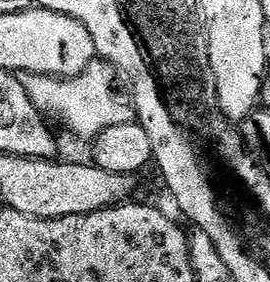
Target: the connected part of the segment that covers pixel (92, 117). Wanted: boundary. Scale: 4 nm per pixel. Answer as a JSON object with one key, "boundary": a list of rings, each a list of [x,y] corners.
{"boundary":[[[94,61],[85,71],[78,73],[72,79],[55,79],[52,75],[31,75],[28,71],[19,72],[18,78],[20,84],[26,89],[30,101],[34,101],[34,105],[41,113],[48,117],[53,115],[58,122],[65,123],[78,138],[91,141],[98,137],[98,133],[102,133],[102,129],[110,129],[110,125],[126,125],[137,122],[136,108],[127,98],[120,99],[115,85],[112,84],[112,75],[114,76],[112,64]]]}

